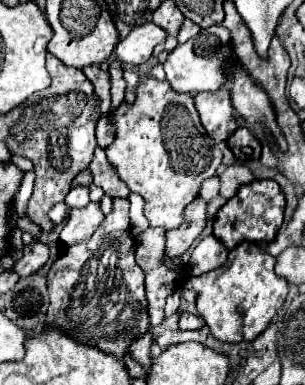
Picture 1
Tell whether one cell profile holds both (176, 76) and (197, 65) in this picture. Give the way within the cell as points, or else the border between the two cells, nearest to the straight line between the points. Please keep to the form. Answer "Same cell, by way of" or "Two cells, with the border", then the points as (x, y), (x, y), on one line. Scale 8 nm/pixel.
Same cell, by way of (186, 67)

